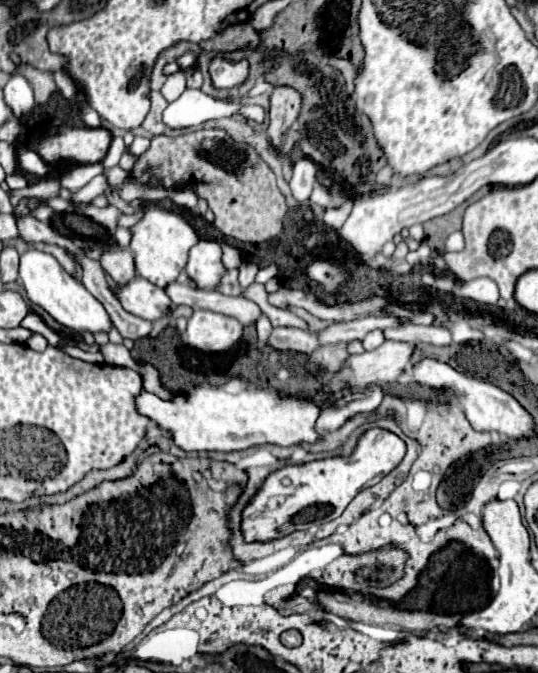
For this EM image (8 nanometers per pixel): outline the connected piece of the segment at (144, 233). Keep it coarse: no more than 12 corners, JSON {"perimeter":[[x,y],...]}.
{"perimeter":[[147,206],[131,228],[137,274],[177,280],[199,236],[175,212]]}

